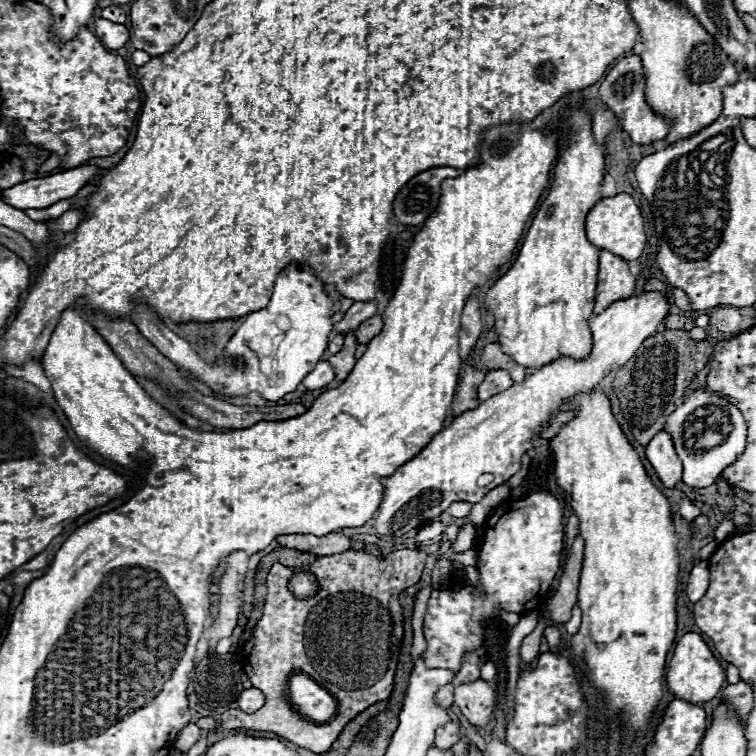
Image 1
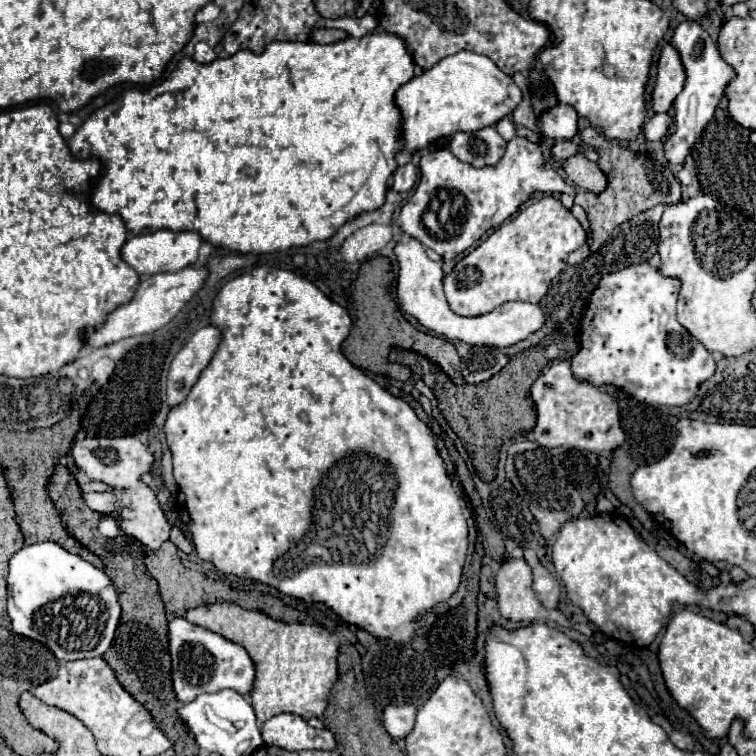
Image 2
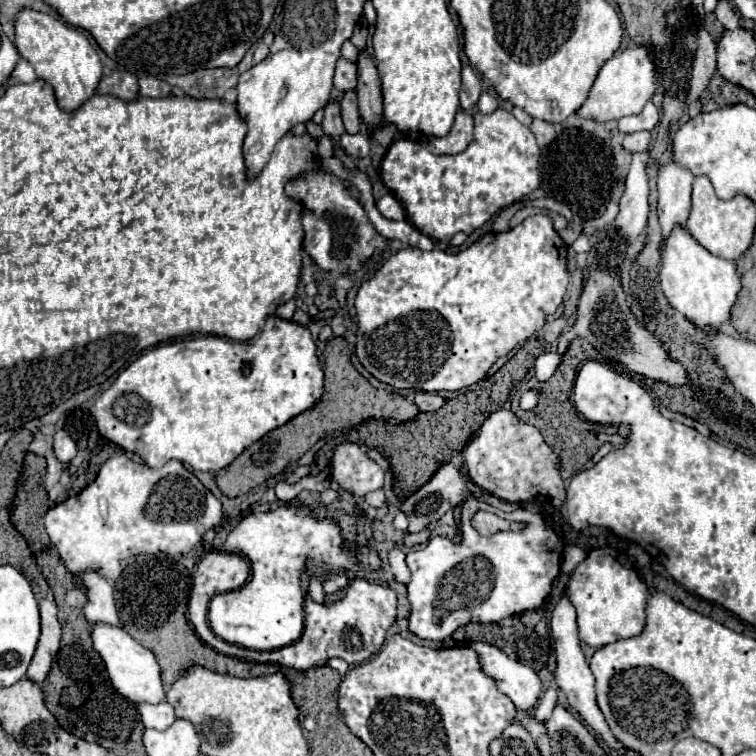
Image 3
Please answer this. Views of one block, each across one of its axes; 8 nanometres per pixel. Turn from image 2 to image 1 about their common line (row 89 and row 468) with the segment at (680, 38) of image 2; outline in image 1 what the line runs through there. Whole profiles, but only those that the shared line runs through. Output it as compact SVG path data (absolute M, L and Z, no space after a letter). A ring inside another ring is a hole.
M692 392L688 400L676 408L672 418L668 418L666 430L670 432L676 454L684 466L682 480L692 488L706 488L714 484L722 470L734 464L746 448L746 422L740 410L714 392Z

